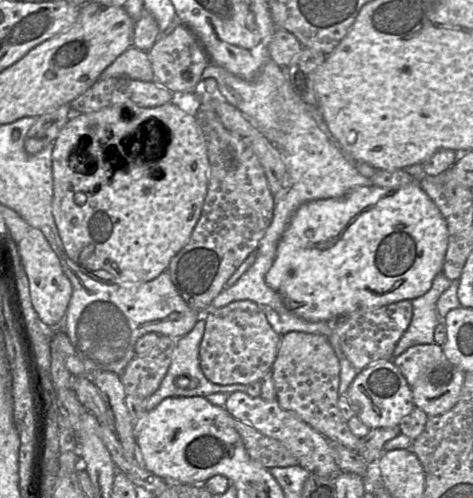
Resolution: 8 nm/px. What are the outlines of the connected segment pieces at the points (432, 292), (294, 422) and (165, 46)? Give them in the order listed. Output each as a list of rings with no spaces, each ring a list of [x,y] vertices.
[[[442,273],[432,281],[430,289],[422,296],[411,300],[411,322],[395,346],[393,357],[400,355],[406,349],[418,344],[433,344],[434,330],[440,322],[436,303],[440,295],[451,285]]]
[[[236,391],[228,394],[224,408],[234,419],[254,427],[265,436],[280,441],[296,457],[297,465],[311,473],[336,477],[342,472],[327,438],[307,424],[294,411],[283,409],[276,399],[264,400],[260,396],[251,397],[245,392]]]
[[[184,24],[176,27],[168,36],[159,37],[148,53],[152,63],[154,82],[172,93],[194,93],[197,85],[202,80],[203,71],[210,63],[209,56],[200,41]]]

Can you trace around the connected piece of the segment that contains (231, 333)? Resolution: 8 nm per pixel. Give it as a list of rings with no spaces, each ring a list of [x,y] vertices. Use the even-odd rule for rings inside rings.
[[[239,300],[221,308],[210,308],[202,314],[201,318],[205,319],[206,327],[199,349],[199,361],[204,376],[210,382],[219,385],[248,385],[262,379],[271,370],[281,335],[273,330],[259,304],[250,300]]]

